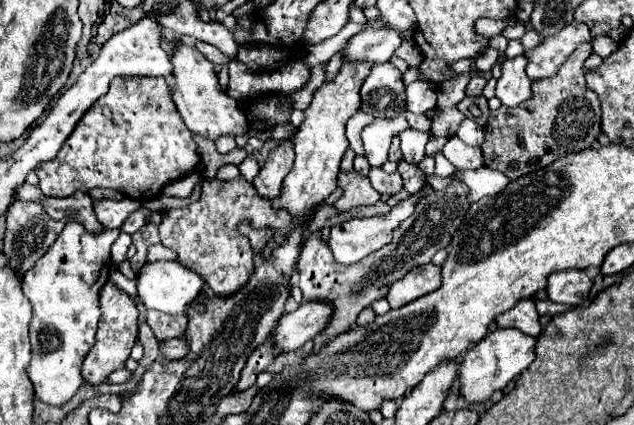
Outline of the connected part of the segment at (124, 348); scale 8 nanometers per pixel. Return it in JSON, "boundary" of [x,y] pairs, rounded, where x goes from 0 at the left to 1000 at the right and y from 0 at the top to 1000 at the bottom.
{"boundary":[[[170,664],[158,687],[158,734],[161,748],[155,758],[151,809],[145,814],[129,856],[129,889],[142,908],[164,904],[180,871],[196,866],[196,852],[205,842],[205,824],[218,795],[218,729],[211,720],[211,706],[202,701],[192,682],[186,682],[177,664]]]}

